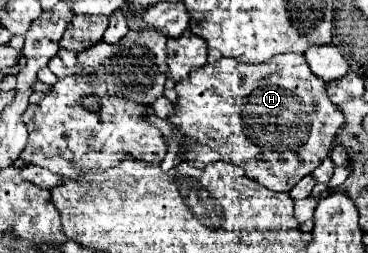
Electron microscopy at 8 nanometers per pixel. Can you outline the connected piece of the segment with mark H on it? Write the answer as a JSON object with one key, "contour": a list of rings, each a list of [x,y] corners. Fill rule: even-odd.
{"contour":[[[301,53],[278,54],[262,63],[241,63],[221,57],[215,63],[193,69],[175,85],[175,91],[177,103],[167,121],[183,135],[181,145],[187,145],[187,163],[205,167],[207,163],[227,161],[243,167],[247,177],[271,191],[289,193],[305,175],[311,175],[333,149],[335,135],[343,125],[343,113],[329,101],[325,81],[311,73]]]}

